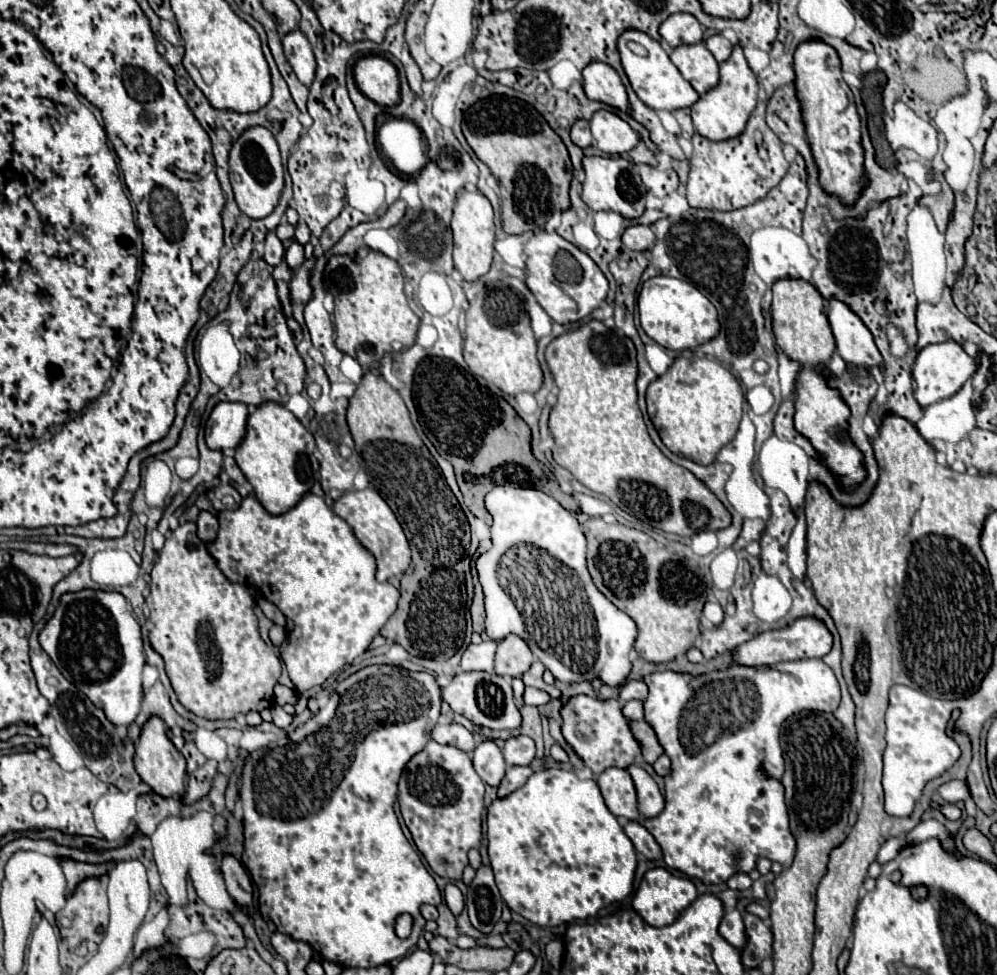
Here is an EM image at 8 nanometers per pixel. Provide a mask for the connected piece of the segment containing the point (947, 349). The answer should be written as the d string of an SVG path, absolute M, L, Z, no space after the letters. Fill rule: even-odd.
M945 341L945 343L935 343L927 345L923 351L917 353L917 361L913 367L913 387L915 387L915 399L919 405L927 407L933 405L941 399L947 399L955 395L961 385L971 379L979 369L979 359L971 357L963 345L957 345L957 341Z

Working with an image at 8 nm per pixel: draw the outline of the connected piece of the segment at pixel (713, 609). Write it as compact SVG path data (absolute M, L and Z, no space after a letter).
M709 599L709 601L705 603L703 615L705 615L713 625L719 625L719 623L723 621L723 609L721 609L721 605L719 605L717 601L713 601L713 599Z

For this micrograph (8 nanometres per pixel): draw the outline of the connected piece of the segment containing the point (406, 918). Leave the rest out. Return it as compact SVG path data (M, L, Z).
M401 913L401 915L397 917L397 921L395 921L395 933L397 933L397 937L407 939L407 937L411 935L411 927L413 927L413 919L411 919L411 915Z

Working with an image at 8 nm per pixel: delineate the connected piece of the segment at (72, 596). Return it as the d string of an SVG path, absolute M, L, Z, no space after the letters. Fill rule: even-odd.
M81 589L77 593L65 593L59 599L59 605L53 617L45 623L45 629L39 633L39 643L43 651L51 657L57 669L63 673L67 681L77 685L97 707L101 707L107 719L113 725L131 725L141 709L141 671L145 665L141 625L129 611L127 599L117 591L101 591L101 589Z

